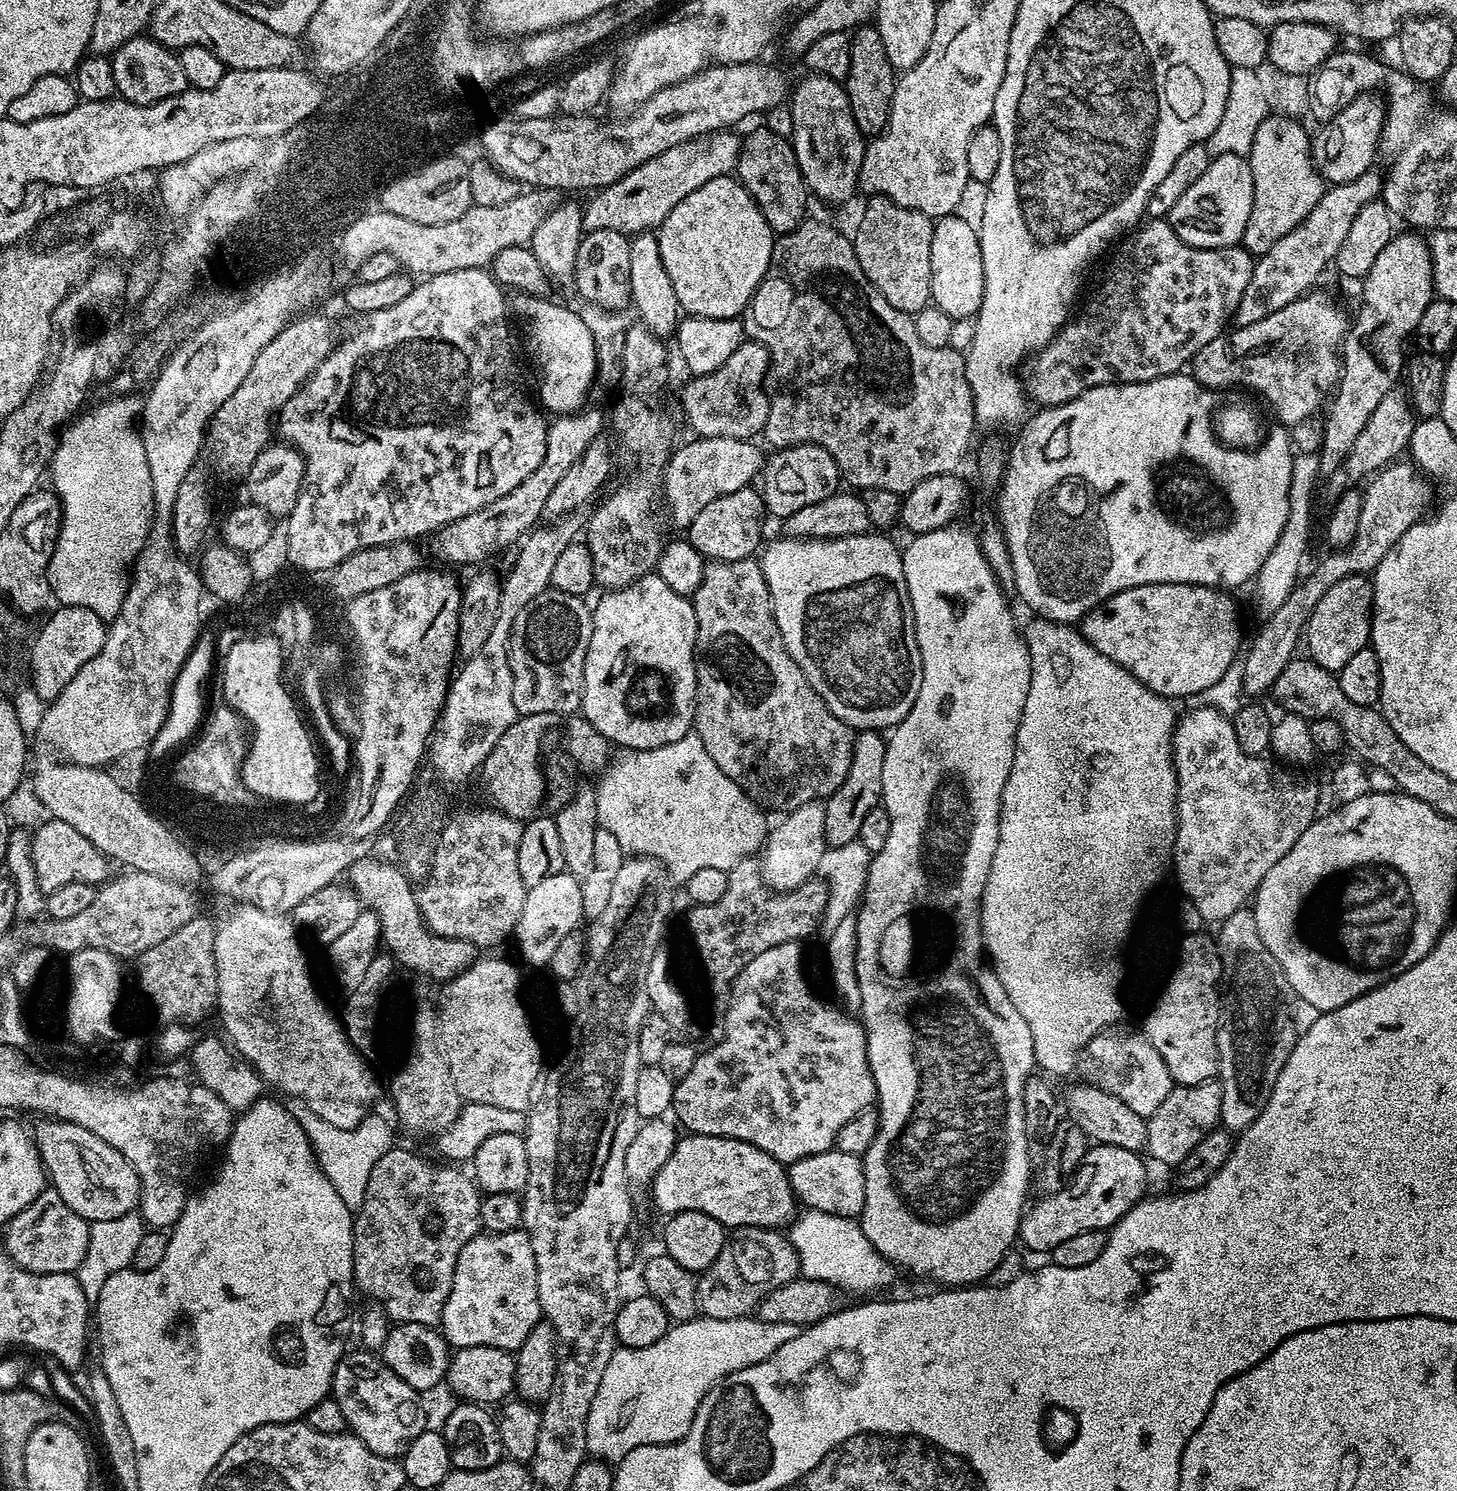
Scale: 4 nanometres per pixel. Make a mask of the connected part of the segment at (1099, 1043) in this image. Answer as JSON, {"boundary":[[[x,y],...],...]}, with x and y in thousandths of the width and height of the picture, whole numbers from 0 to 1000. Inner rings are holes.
{"boundary":[[[756,693],[752,695],[749,699],[741,705],[741,710],[740,712],[741,718],[744,718],[743,724],[749,727],[751,730],[756,730],[759,734],[762,734],[765,736],[767,736],[770,739],[773,739],[773,742],[776,742],[776,744],[778,744],[778,747],[784,749],[789,749],[793,747],[798,739],[800,739],[800,736],[804,733],[806,726],[804,722],[802,719],[800,712],[795,704],[789,700],[784,693],[780,695],[760,695],[763,693]]]}

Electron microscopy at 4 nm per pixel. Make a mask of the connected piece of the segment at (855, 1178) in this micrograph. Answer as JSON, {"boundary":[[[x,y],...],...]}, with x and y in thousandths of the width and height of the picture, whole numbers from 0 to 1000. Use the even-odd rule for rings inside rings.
{"boundary":[[[576,771],[559,774],[556,777],[550,777],[541,783],[541,792],[548,800],[548,804],[555,807],[555,811],[581,816],[590,816],[595,806],[595,791],[593,789],[593,779],[586,774],[581,774]]]}

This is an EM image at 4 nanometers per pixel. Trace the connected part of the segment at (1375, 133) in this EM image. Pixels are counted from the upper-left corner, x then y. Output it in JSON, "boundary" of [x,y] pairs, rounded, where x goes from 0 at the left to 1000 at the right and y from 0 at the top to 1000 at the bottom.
{"boundary":[[[934,63],[927,67],[916,79],[908,81],[906,89],[900,94],[900,106],[903,113],[912,124],[929,122],[939,115],[944,107],[944,99],[948,99],[947,91],[950,89],[951,67],[947,63]]]}

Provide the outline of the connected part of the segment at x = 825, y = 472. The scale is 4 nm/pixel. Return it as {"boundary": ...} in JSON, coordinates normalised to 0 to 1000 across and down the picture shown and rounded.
{"boundary":[[[548,298],[542,300],[533,300],[524,309],[523,319],[520,322],[520,329],[524,335],[524,342],[528,347],[537,347],[551,342],[553,339],[559,339],[559,337],[564,337],[564,334],[570,334],[577,327],[577,316],[564,302],[564,299]]]}

